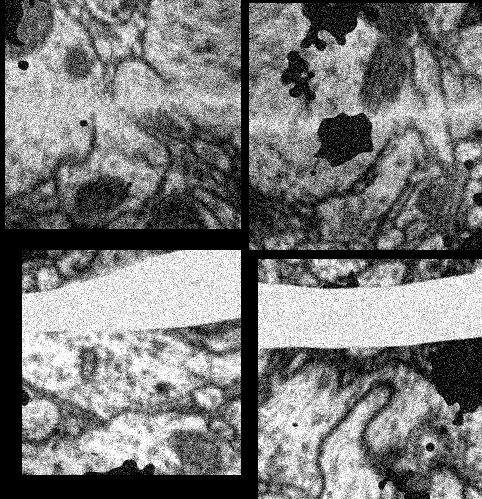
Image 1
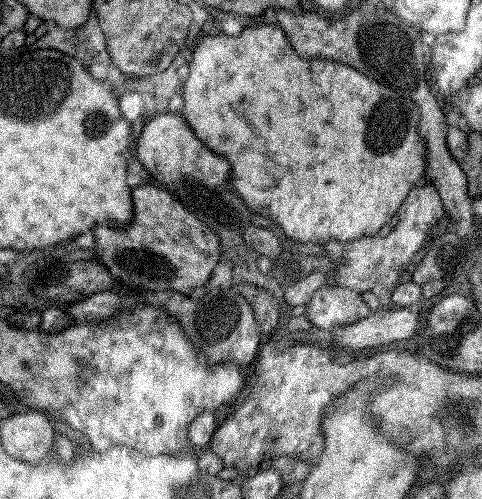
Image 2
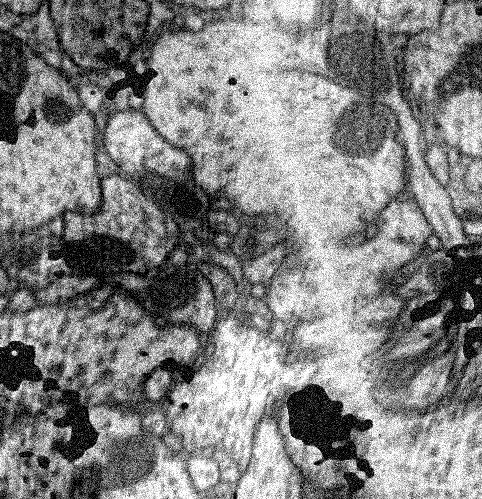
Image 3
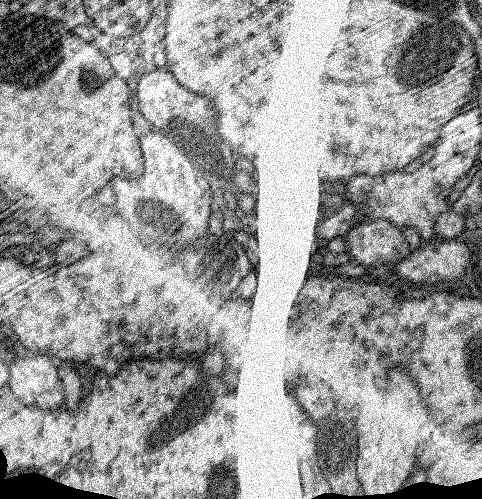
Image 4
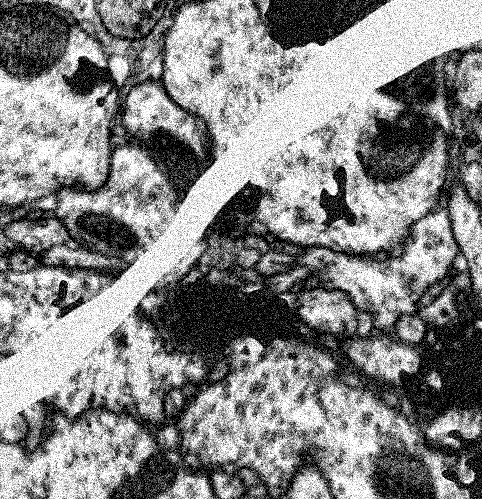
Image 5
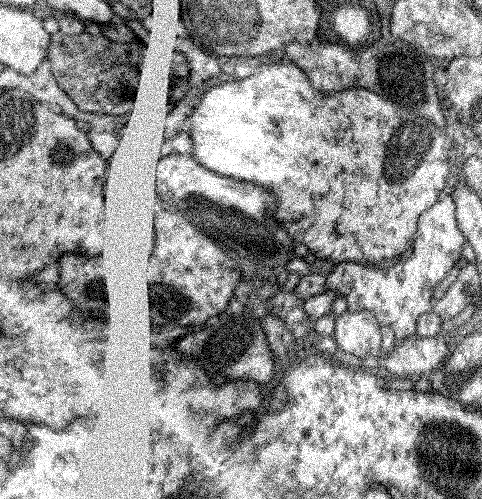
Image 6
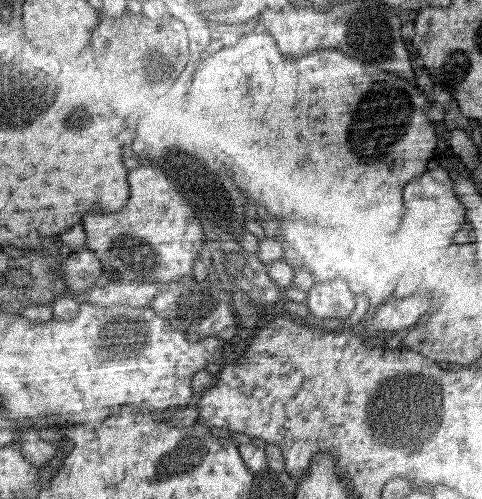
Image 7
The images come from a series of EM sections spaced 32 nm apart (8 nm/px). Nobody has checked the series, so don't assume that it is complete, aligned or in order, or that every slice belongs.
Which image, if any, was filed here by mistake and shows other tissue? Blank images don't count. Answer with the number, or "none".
none

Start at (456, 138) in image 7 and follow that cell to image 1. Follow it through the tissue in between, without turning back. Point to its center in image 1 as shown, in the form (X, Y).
(452, 88)

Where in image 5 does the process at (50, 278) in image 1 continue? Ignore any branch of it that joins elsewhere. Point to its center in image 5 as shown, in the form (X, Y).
(21, 261)

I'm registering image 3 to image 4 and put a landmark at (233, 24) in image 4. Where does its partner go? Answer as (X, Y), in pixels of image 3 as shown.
(223, 77)

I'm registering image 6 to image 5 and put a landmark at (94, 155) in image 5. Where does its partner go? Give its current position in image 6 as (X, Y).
(92, 218)

